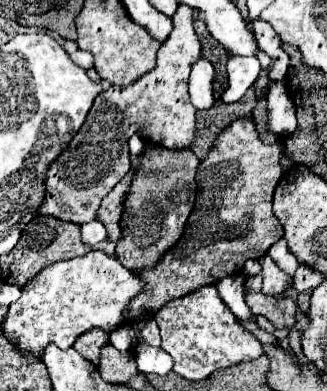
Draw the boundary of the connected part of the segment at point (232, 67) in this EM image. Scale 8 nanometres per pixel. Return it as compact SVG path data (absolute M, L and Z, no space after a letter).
M227 53L229 61L227 61L227 77L229 77L229 85L221 97L223 103L237 103L245 91L255 83L261 67L257 57L249 55L249 57L239 57L233 53Z

